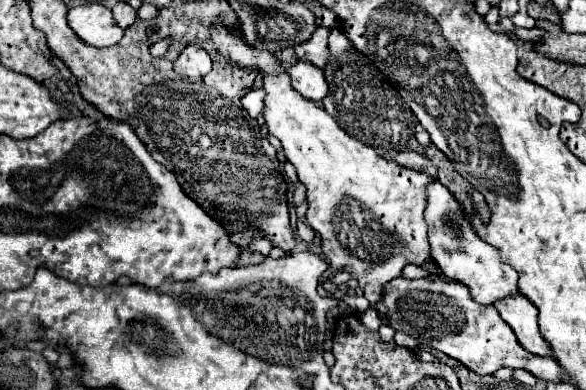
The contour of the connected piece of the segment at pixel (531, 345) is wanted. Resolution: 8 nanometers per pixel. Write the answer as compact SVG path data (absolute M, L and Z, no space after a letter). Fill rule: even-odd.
M508 295L508 299L500 299L494 303L500 317L512 327L518 341L526 351L534 355L552 355L550 345L538 331L538 311L526 295Z

